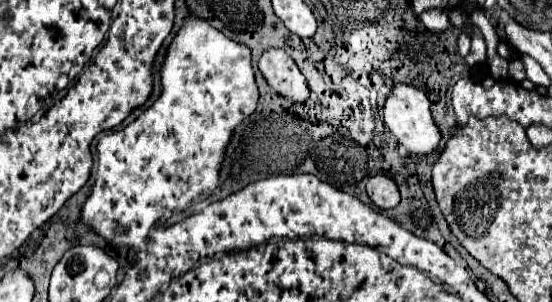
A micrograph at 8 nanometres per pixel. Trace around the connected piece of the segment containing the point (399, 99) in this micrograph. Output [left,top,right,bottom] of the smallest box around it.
[383,83,441,157]

